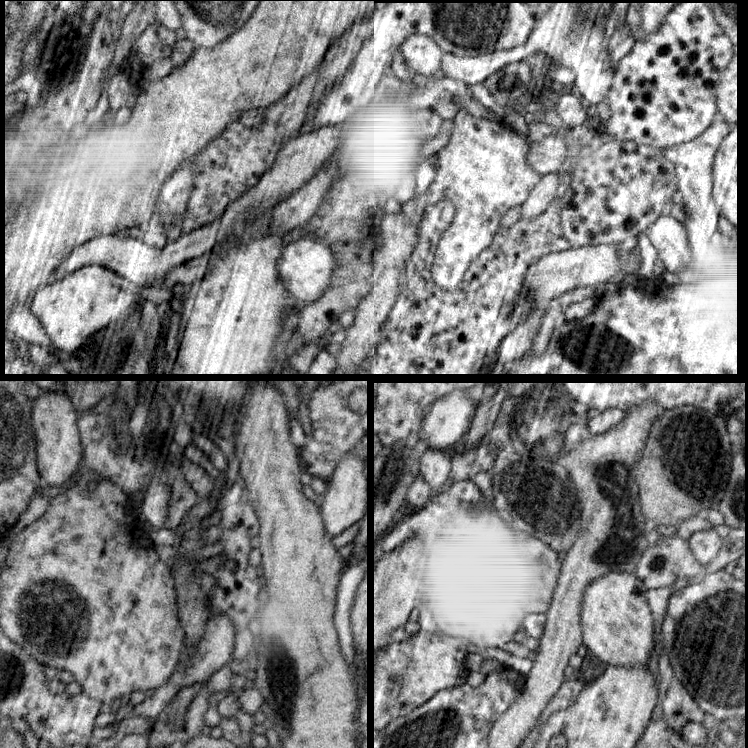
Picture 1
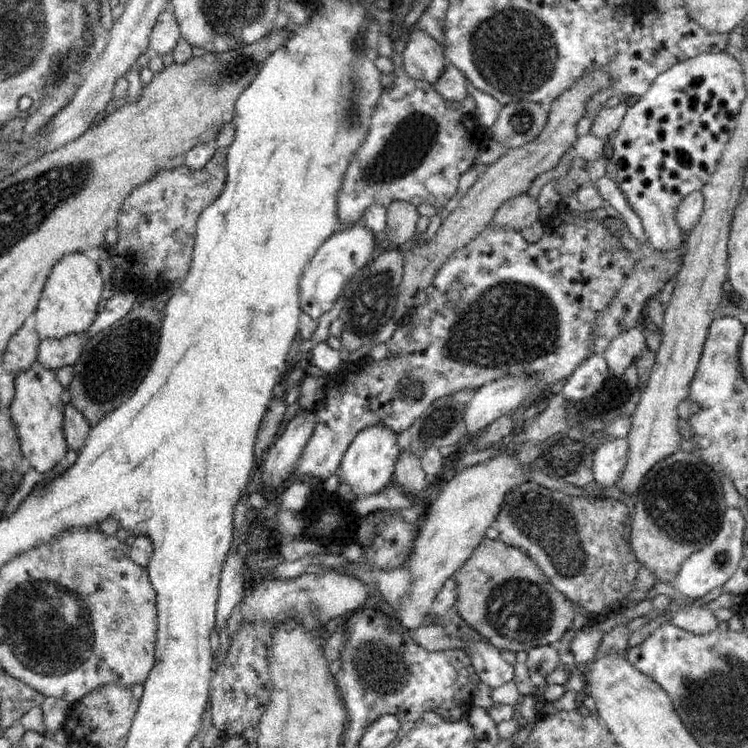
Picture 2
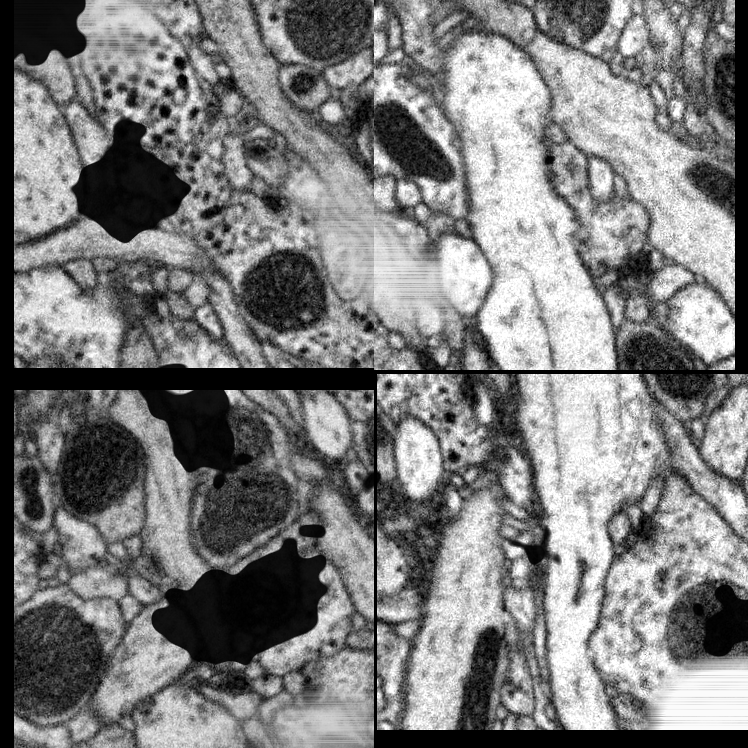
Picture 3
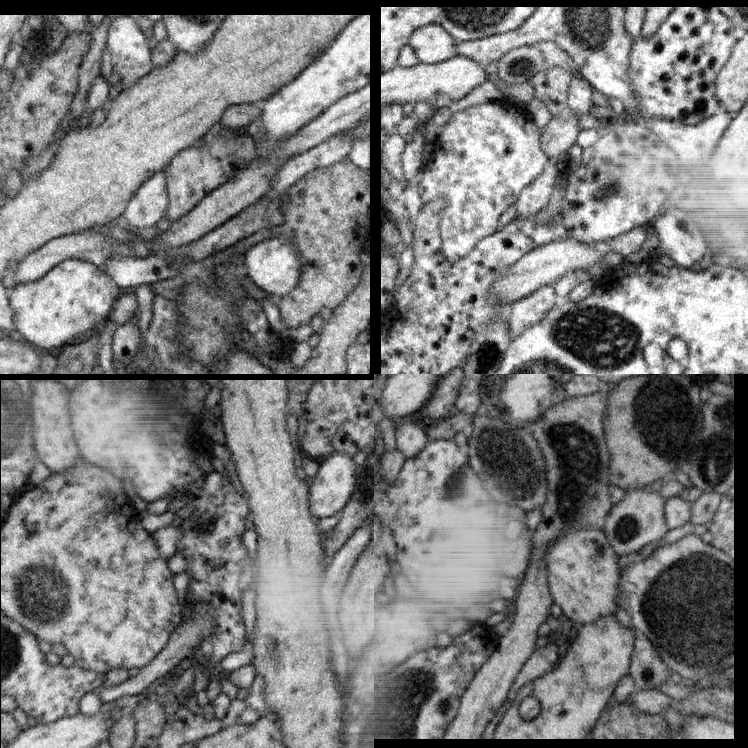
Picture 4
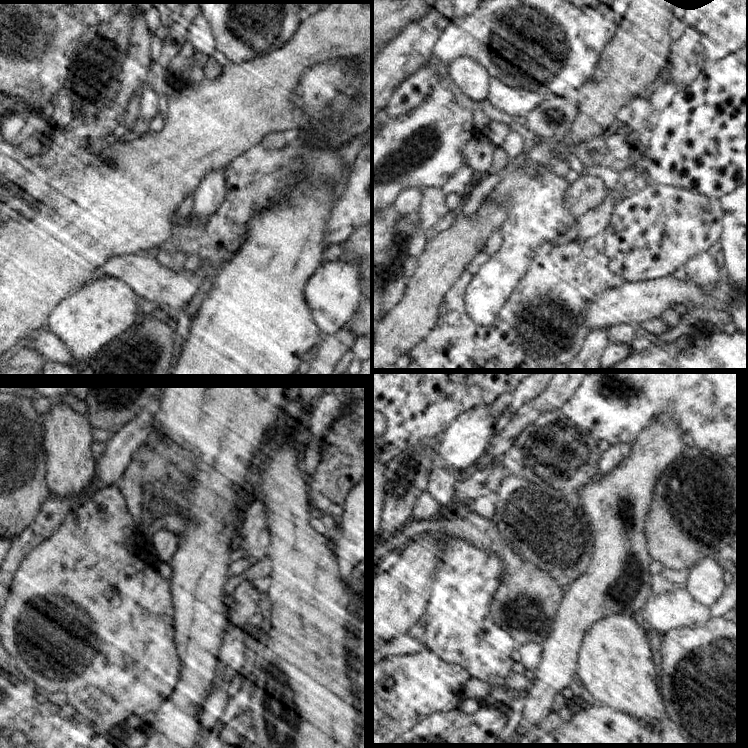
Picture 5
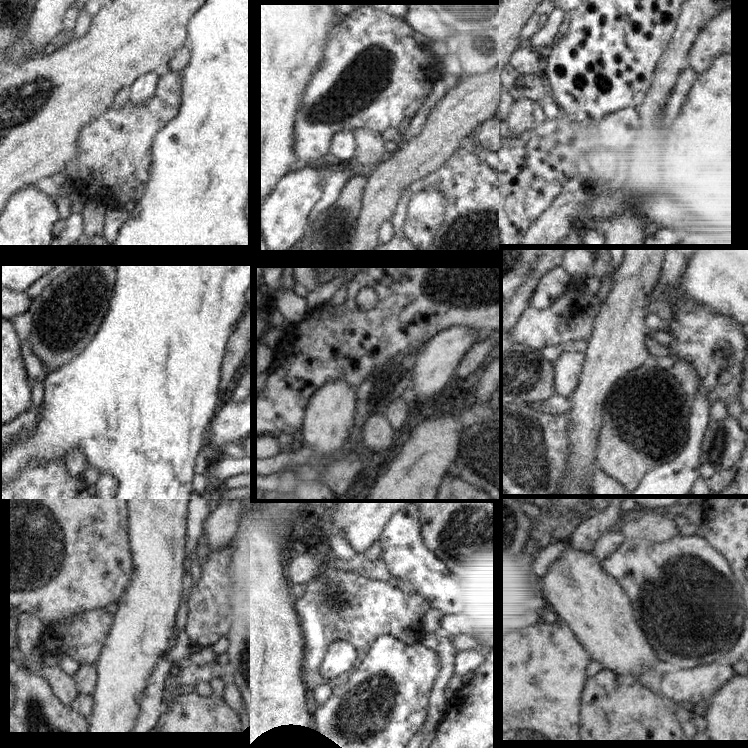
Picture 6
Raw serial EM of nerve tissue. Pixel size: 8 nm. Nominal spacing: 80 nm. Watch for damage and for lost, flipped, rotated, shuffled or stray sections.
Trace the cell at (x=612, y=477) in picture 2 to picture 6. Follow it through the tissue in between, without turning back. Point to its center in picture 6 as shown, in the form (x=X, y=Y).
(x=568, y=369)

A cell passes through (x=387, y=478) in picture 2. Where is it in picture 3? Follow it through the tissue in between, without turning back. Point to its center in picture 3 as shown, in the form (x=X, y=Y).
(x=418, y=468)

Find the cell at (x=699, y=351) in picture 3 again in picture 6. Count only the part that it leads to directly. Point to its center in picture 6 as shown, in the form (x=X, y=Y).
(x=26, y=232)

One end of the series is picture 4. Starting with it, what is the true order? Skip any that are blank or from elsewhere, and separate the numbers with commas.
4, 1, 5, 3, 6, 2

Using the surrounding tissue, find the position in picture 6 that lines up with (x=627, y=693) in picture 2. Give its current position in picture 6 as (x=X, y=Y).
(x=594, y=607)

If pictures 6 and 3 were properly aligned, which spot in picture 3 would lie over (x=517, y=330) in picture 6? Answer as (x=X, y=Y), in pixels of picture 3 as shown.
(x=238, y=398)

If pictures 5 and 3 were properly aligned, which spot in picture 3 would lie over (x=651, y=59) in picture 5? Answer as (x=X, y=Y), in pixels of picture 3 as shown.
(x=210, y=13)

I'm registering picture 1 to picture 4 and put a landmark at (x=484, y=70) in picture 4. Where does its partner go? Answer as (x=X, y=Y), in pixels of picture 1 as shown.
(x=477, y=84)

